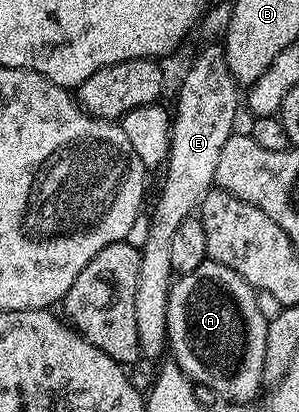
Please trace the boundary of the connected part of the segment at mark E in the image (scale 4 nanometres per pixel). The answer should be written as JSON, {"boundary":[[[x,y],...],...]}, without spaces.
{"boundary":[[[218,44],[203,49],[195,57],[195,62],[187,69],[183,82],[179,85],[179,102],[173,108],[171,123],[171,150],[167,156],[165,172],[167,179],[163,183],[163,191],[159,197],[159,206],[155,209],[155,218],[147,229],[147,238],[141,244],[139,255],[139,278],[137,279],[137,339],[139,351],[144,358],[162,358],[167,343],[167,304],[171,294],[173,280],[173,235],[177,235],[177,227],[185,223],[202,206],[203,200],[215,185],[217,159],[221,159],[221,147],[236,132],[235,116],[241,109],[241,86],[233,79],[227,66],[227,55]]]}

